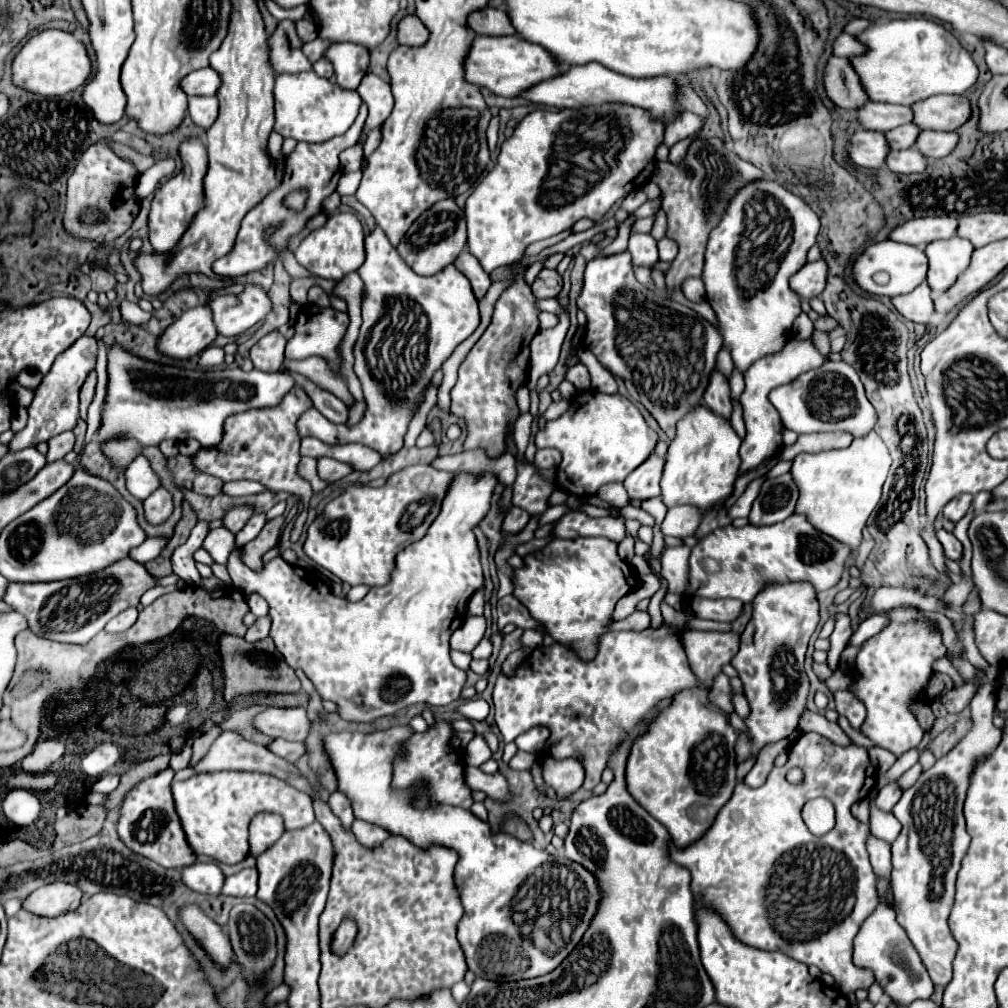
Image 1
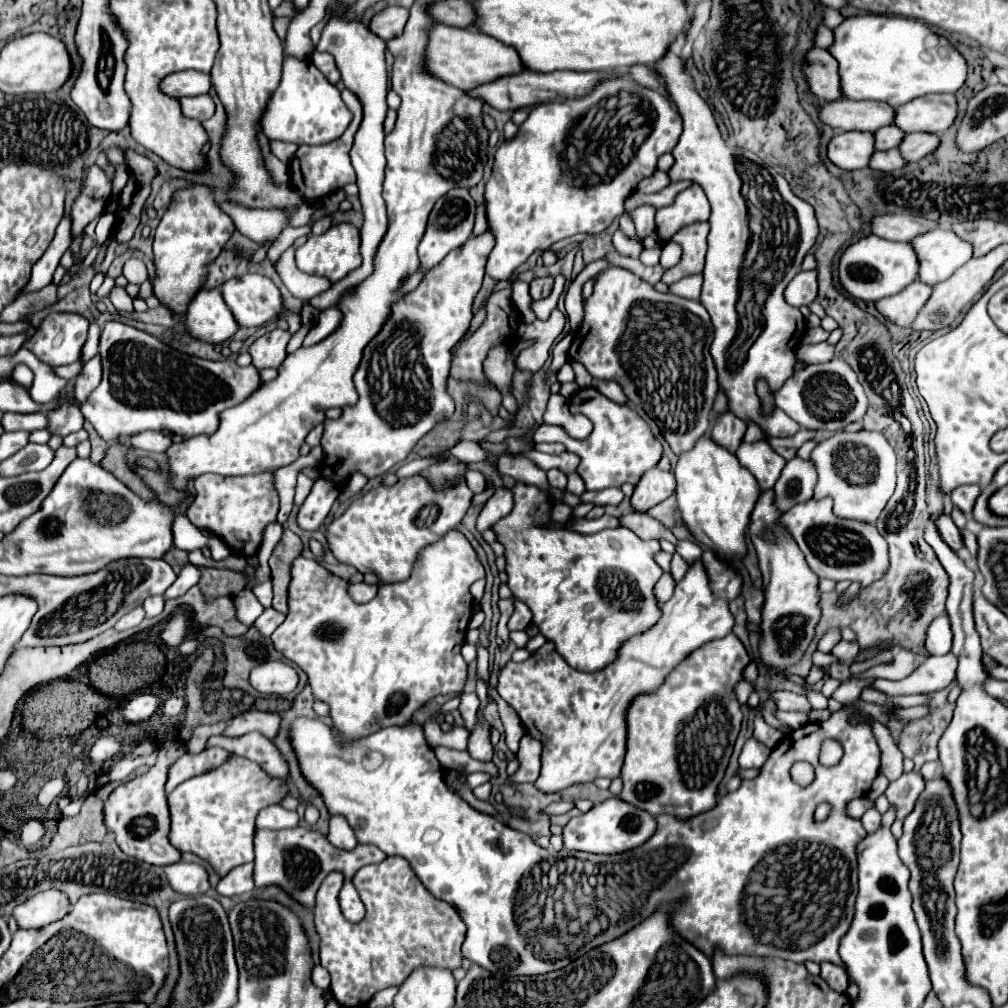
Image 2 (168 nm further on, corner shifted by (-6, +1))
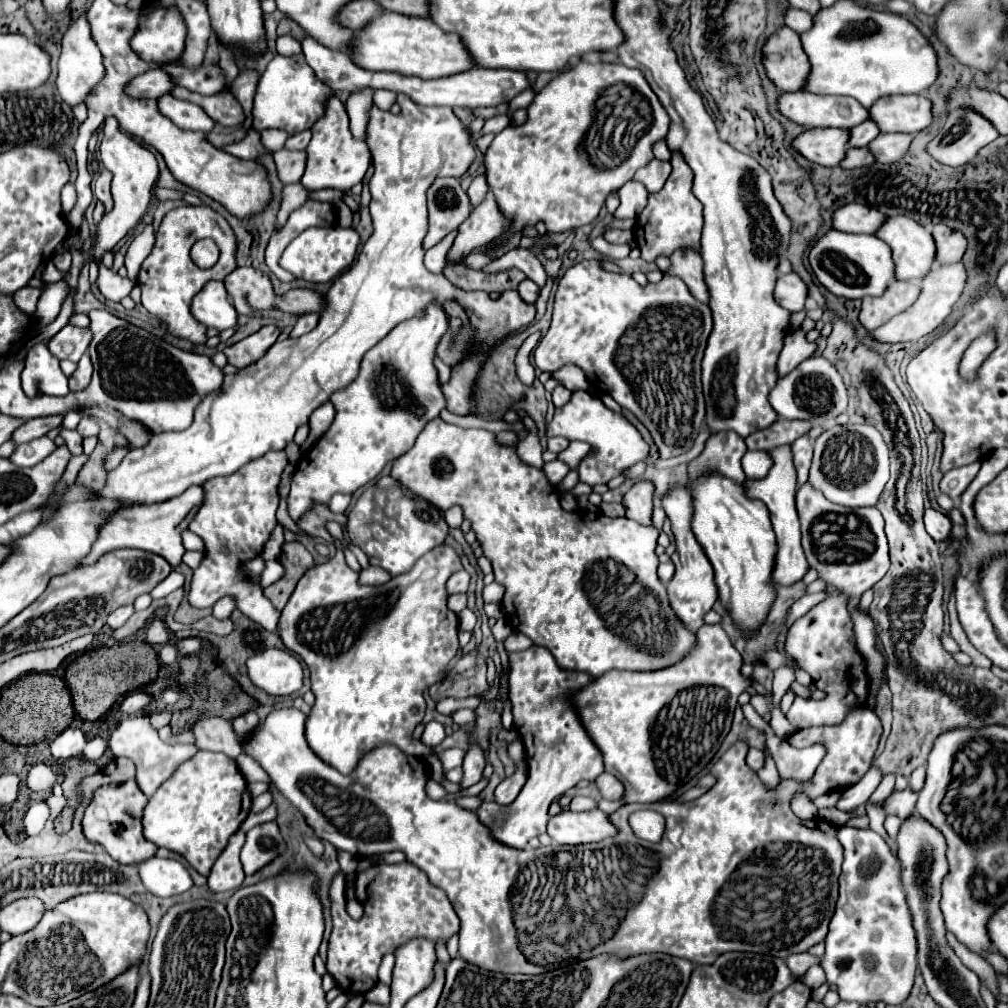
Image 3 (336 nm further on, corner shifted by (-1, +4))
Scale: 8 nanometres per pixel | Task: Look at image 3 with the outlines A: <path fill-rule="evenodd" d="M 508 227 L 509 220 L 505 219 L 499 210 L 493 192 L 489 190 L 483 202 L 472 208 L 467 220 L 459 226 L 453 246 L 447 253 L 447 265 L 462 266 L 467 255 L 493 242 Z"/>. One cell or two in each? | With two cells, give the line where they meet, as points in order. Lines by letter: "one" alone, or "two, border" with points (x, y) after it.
A: one

